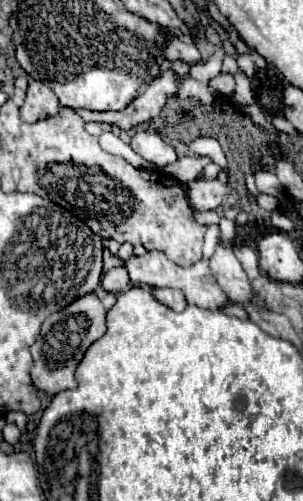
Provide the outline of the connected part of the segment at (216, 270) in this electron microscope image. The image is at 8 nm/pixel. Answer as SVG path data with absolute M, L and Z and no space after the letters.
M218 244L214 256L210 258L210 270L224 290L224 294L238 304L246 304L254 298L254 288L250 280L246 278L246 272L242 270L240 262L236 260L234 252L228 248L222 248Z

